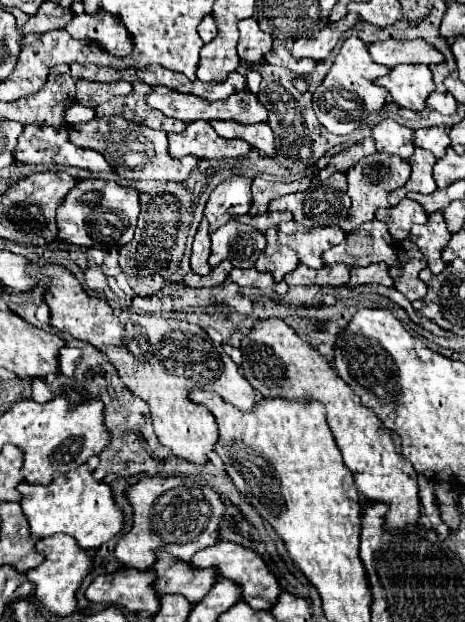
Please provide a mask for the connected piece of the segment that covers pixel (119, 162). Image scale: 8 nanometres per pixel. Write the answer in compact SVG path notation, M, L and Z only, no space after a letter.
M94 118L86 124L74 124L68 130L72 144L80 148L90 148L100 152L108 164L126 180L166 180L166 182L186 182L190 172L198 166L196 156L186 156L176 160L168 154L168 140L162 130L152 130L146 126L132 124L124 118Z

